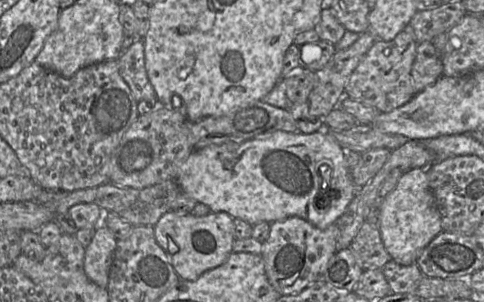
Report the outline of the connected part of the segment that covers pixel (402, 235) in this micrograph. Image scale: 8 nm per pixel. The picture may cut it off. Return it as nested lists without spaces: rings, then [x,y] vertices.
[[[414,168],[404,172],[395,188],[380,200],[378,228],[391,260],[401,265],[414,264],[421,250],[443,231],[441,216],[425,168]]]

